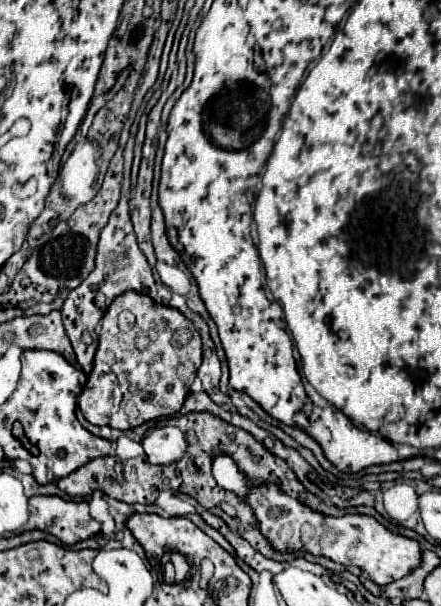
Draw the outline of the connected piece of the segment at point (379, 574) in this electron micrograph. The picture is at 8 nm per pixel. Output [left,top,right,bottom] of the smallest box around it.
[212,454,420,584]

